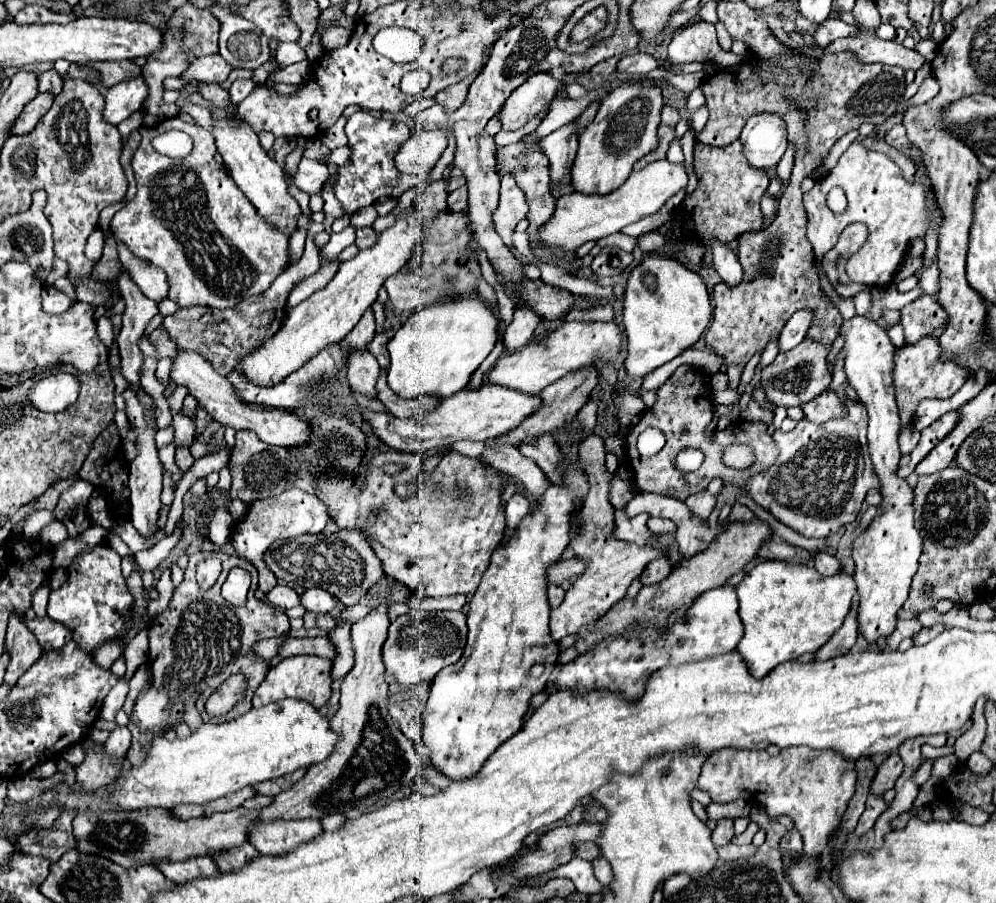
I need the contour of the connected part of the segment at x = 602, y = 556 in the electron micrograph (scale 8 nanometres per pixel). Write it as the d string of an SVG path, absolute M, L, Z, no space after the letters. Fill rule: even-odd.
M587 398L583 408L577 412L577 420L581 424L579 434L579 464L587 476L589 482L589 492L583 502L583 520L581 520L581 532L571 540L571 546L575 550L575 556L579 556L583 562L587 562L587 570L583 576L567 590L565 600L561 602L559 608L551 610L551 636L555 642L559 642L567 634L577 634L581 626L591 624L599 620L613 604L625 598L627 588L635 578L641 576L645 566L655 560L665 556L665 546L675 542L677 532L669 534L657 534L647 546L637 546L637 544L625 544L621 540L609 538L611 526L613 526L613 506L609 504L609 480L611 474L605 468L605 446L603 438L593 432L595 422L597 422L597 406L593 404L593 398Z

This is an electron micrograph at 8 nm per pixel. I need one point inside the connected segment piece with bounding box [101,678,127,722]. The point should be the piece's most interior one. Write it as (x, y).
(113, 703)

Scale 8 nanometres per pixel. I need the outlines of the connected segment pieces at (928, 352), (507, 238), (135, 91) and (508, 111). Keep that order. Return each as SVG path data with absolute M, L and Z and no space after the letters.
M923 336L915 344L905 344L895 350L895 368L893 368L893 388L897 396L901 426L907 426L917 412L917 406L925 398L951 398L969 378L969 368L961 366L957 360L941 358L941 344L935 336Z
M503 174L501 176L501 200L499 200L499 208L493 214L493 224L497 234L503 238L505 246L509 246L509 250L513 250L513 230L517 226L519 220L523 220L527 216L527 204L525 204L525 196L521 194L521 190L515 184L513 174Z
M143 78L125 80L105 90L105 110L103 110L105 120L117 126L119 122L123 122L127 116L131 116L143 106L147 94L149 94L149 86Z
M537 74L529 78L525 84L521 84L517 90L511 92L503 108L499 110L501 128L507 132L523 128L529 120L533 120L539 112L543 112L543 104L539 110L537 102L545 102L545 110L549 110L549 104L557 88L559 80L551 78L549 74Z

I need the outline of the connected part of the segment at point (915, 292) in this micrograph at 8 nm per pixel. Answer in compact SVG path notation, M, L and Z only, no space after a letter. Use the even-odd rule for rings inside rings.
M919 282L911 292L907 292L907 294L897 292L893 286L887 286L887 288L873 288L873 290L871 290L873 308L871 308L871 312L867 314L867 318L877 320L877 318L883 314L883 310L893 310L893 308L901 310L903 306L911 304L913 300L917 300L921 294L923 294L921 282Z

